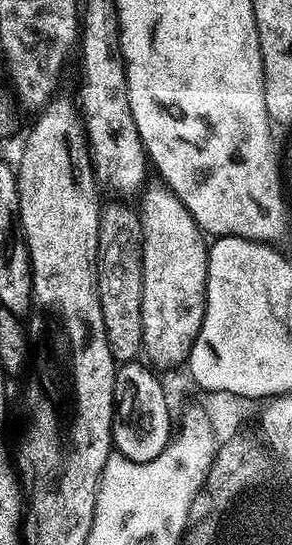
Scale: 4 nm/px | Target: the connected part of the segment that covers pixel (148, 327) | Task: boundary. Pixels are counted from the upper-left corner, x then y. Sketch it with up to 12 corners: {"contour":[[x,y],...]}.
{"contour":[[170,188],[142,193],[143,352],[182,365],[209,244]]}

